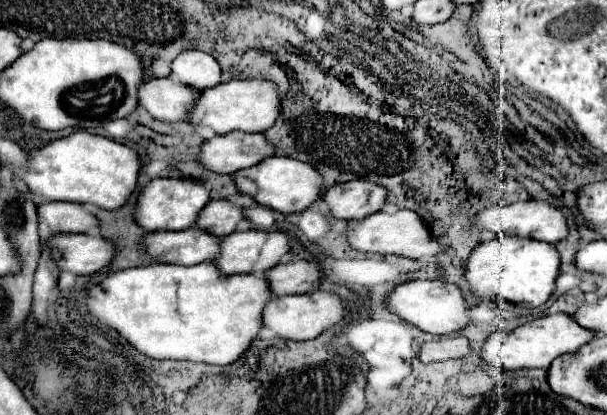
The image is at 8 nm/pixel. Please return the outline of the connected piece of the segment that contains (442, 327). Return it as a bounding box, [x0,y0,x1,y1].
[388,281,470,335]

